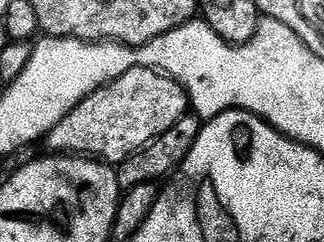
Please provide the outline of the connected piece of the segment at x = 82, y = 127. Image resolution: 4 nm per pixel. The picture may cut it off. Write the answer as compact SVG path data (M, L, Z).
M136 67L79 101L75 109L49 131L48 150L58 155L92 157L116 165L167 133L175 121L190 111L189 95L179 81L152 67Z

